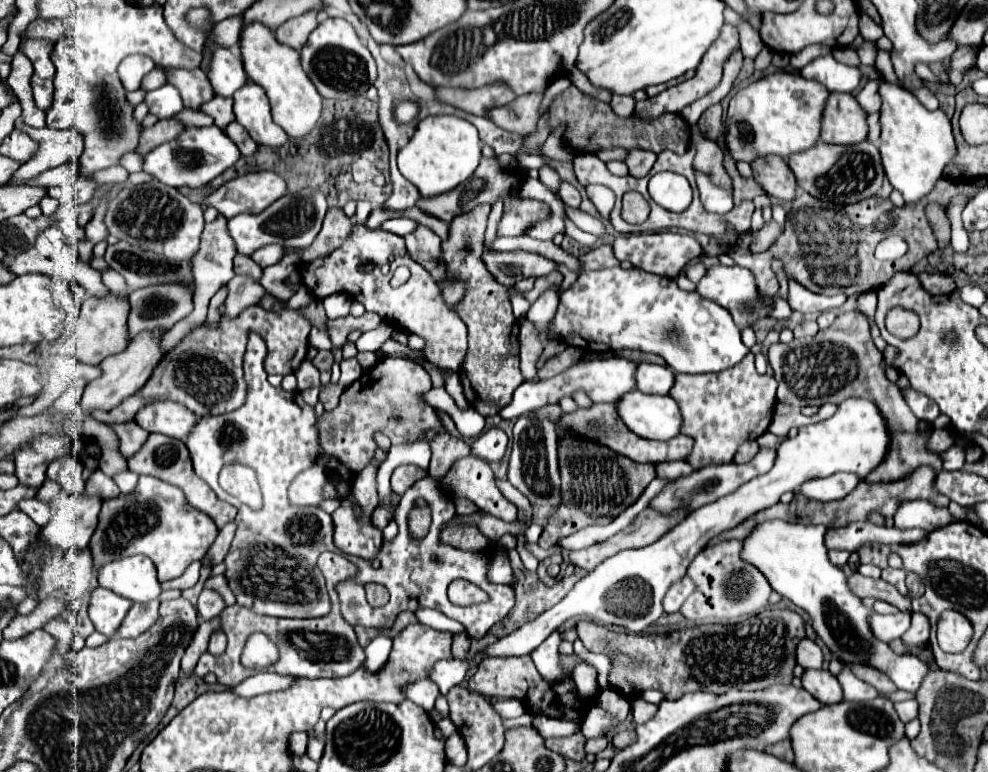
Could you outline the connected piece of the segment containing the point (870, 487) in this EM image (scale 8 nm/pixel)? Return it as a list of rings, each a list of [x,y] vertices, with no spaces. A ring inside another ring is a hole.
[[[918,466],[914,472],[910,472],[908,476],[900,478],[900,480],[892,480],[892,482],[882,482],[882,484],[872,484],[872,482],[860,482],[846,498],[842,500],[834,500],[834,502],[818,502],[818,500],[810,500],[802,494],[794,494],[794,500],[790,504],[776,504],[772,508],[766,508],[762,512],[758,512],[754,518],[742,522],[740,526],[736,526],[734,530],[730,532],[724,532],[720,534],[718,538],[714,538],[710,544],[716,544],[720,538],[744,538],[748,530],[754,528],[754,524],[758,522],[766,522],[766,520],[786,520],[786,522],[802,522],[802,524],[832,524],[832,528],[838,528],[838,526],[846,526],[848,522],[856,522],[856,520],[866,520],[866,516],[872,512],[872,510],[880,510],[884,516],[894,516],[894,506],[898,502],[904,502],[904,500],[930,500],[934,502],[936,506],[948,506],[948,498],[944,498],[936,488],[934,488],[934,478],[936,478],[936,472],[930,468],[930,466]]]

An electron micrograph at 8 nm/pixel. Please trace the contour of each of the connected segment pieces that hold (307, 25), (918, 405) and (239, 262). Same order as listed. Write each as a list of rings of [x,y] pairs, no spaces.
[[[310,10],[310,12],[302,14],[302,16],[298,16],[298,18],[286,20],[282,26],[276,28],[278,42],[282,42],[282,44],[286,44],[286,46],[290,46],[294,50],[300,50],[306,44],[310,32],[318,26],[316,14],[318,14],[316,10]]]
[[[908,388],[908,390],[904,390],[902,394],[904,394],[904,400],[908,402],[910,410],[914,412],[914,416],[916,416],[918,420],[922,420],[922,422],[928,422],[928,424],[930,424],[930,422],[934,422],[934,418],[940,414],[938,404],[936,404],[936,402],[932,402],[930,398],[926,398],[926,396],[918,394],[914,388]]]
[[[236,254],[236,258],[234,258],[234,272],[236,274],[250,274],[256,280],[260,280],[260,276],[262,276],[262,268],[258,268],[256,262],[250,262],[248,256],[242,256],[242,254]]]

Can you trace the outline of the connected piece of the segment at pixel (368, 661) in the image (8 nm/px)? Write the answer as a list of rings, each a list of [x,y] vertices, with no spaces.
[[[384,634],[376,636],[376,638],[364,648],[366,658],[364,658],[364,662],[362,662],[360,668],[364,668],[364,670],[370,672],[370,674],[376,674],[378,670],[382,670],[382,668],[386,666],[388,656],[390,656],[390,650],[392,650],[392,640],[386,638]]]

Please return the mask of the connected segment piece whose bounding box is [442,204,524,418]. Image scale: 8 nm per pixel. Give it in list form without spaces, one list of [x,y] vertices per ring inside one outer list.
[[[480,204],[474,210],[460,214],[450,224],[450,238],[442,242],[442,260],[446,270],[462,278],[466,284],[464,298],[456,306],[458,316],[468,326],[468,352],[460,368],[460,382],[468,404],[484,418],[498,414],[510,402],[514,390],[524,382],[518,358],[518,320],[512,314],[510,292],[506,286],[494,280],[480,260],[484,252],[482,238],[488,214],[490,204]]]

